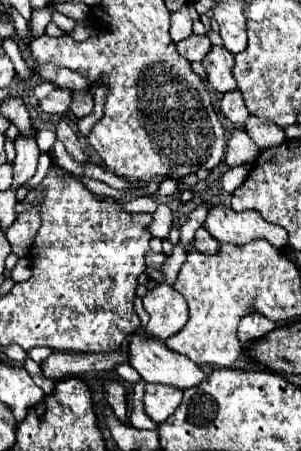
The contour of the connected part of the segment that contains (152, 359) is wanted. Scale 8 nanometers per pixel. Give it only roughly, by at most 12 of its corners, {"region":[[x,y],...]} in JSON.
{"region":[[144,328],[130,334],[130,364],[144,382],[180,390],[206,374]]}

